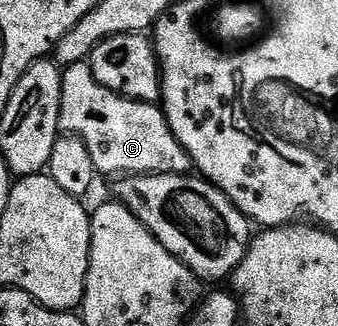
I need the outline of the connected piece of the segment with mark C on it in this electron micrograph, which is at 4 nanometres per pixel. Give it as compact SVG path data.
M80 61L64 66L61 75L61 133L83 139L87 151L91 151L91 163L98 174L144 175L147 173L183 173L193 169L193 160L175 139L165 118L165 110L148 101L133 101L130 97L120 97L115 91L103 87L95 79L88 63Z

